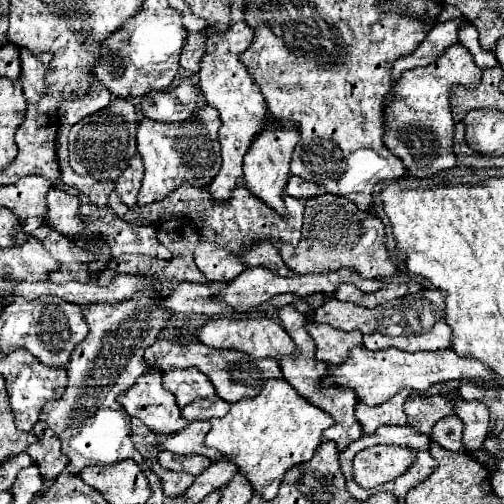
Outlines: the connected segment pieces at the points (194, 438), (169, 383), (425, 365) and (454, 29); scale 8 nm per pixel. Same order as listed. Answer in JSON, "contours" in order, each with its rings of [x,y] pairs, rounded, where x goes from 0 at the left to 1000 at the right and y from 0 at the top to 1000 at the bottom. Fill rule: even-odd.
{"contours":[[[[389,835],[385,843],[373,843],[365,851],[349,855],[345,863],[325,867],[313,879],[313,891],[337,895],[337,899],[349,899],[349,903],[377,903],[377,899],[409,903],[409,907],[421,907],[421,915],[444,911],[444,907],[433,907],[433,899],[425,899],[421,891],[409,891],[401,883],[401,871],[409,867],[413,855],[417,855],[417,835]]],[[[385,728],[329,736],[325,748],[321,748],[321,764],[337,780],[345,780],[357,808],[369,808],[373,800],[389,796],[393,788],[429,784],[425,764],[417,760],[417,752],[405,740],[397,740],[393,732],[385,732]]],[[[702,688],[694,692],[690,708],[675,720],[651,732],[651,740],[639,752],[643,768],[679,768],[698,772],[706,780],[706,792],[722,804],[750,804],[770,796],[790,776],[813,768],[821,776],[845,776],[857,764],[873,756],[940,756],[976,752],[976,736],[960,728],[940,708],[913,708],[897,692],[877,696],[845,696],[845,700],[806,700],[790,692],[758,692],[758,696],[730,696],[726,688]]],[[[897,38],[897,42],[885,42],[885,46],[869,46],[861,50],[861,65],[853,65],[853,73],[845,73],[829,97],[817,105],[817,109],[806,109],[798,117],[790,117],[782,125],[782,137],[778,137],[778,157],[786,161],[790,149],[806,137],[825,137],[825,133],[845,133],[853,125],[861,125],[869,113],[877,113],[877,105],[909,85],[909,65],[913,62],[913,42]]]]}

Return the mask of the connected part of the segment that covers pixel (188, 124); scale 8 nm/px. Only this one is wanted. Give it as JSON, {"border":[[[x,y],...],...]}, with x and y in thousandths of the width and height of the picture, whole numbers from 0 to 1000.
{"border":[[[413,208],[401,212],[401,224],[393,228],[393,236],[369,236],[361,244],[313,244],[313,240],[298,240],[298,236],[282,236],[274,244],[274,304],[282,308],[290,339],[286,339],[286,355],[282,355],[282,375],[274,383],[274,407],[298,407],[306,399],[321,399],[365,363],[373,363],[381,371],[417,367],[440,327],[437,284],[433,284],[437,248],[440,248],[440,240],[437,240],[433,220]]]}

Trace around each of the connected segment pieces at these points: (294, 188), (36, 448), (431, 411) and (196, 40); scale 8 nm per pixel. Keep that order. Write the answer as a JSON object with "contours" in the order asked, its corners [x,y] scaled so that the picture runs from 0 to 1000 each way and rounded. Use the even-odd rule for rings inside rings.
{"contours":[[[[575,351],[571,359],[571,371],[567,371],[567,387],[583,391],[583,395],[615,395],[615,391],[627,391],[627,387],[639,387],[635,371],[623,367],[623,363],[611,363],[611,359],[599,359],[595,351]]],[[[91,855],[75,879],[60,883],[52,891],[63,915],[75,923],[79,942],[87,950],[111,950],[127,935],[127,911],[131,903],[119,895],[119,875],[107,867],[103,855]]],[[[861,784],[861,788],[813,788],[806,796],[802,819],[810,827],[810,843],[837,855],[849,863],[865,835],[873,835],[885,823],[901,823],[897,796],[881,784]]],[[[397,62],[397,65],[377,65],[373,69],[373,81],[361,97],[361,109],[357,109],[357,133],[377,141],[377,145],[393,145],[393,129],[401,121],[409,105],[409,65]]]]}

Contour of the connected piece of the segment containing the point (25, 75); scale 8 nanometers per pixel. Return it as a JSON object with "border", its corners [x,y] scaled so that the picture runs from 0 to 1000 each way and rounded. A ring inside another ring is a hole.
{"border":[[[40,93],[40,129],[44,129],[44,177],[56,204],[79,200],[79,192],[91,185],[87,177],[87,137],[99,125],[99,105],[60,105],[56,97]]]}

